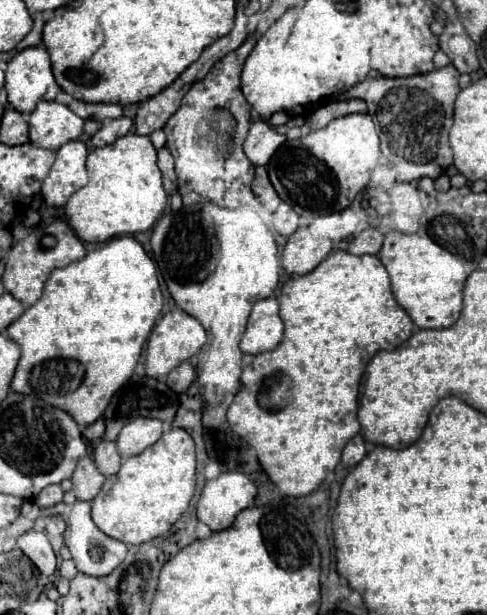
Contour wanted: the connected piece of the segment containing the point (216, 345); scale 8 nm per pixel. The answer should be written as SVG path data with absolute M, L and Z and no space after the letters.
M201 200L179 210L165 208L157 224L153 224L151 248L155 264L177 306L197 318L207 330L209 340L205 348L190 362L204 388L204 402L216 406L225 394L241 386L239 340L253 304L271 296L279 284L281 262L273 234L267 226L251 222L241 210L229 210Z

